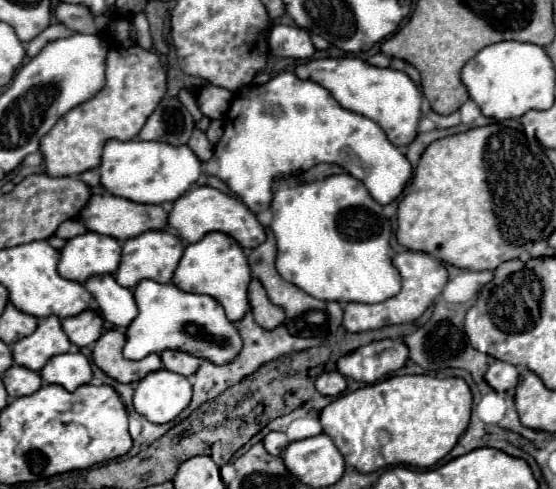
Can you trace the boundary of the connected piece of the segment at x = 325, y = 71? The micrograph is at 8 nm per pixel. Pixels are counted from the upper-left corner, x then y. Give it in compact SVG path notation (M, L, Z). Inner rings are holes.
M358 56L322 58L297 65L297 77L315 81L337 99L337 103L353 113L373 119L389 137L395 147L405 147L417 137L417 125L421 117L421 91L409 79L405 71L373 67Z

